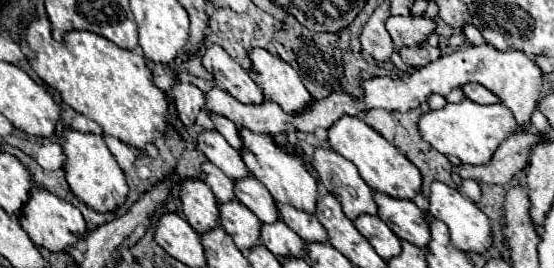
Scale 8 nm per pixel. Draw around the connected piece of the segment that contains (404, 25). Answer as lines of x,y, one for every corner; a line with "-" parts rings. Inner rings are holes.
390,16
386,20
386,30
394,30
394,44
396,44
396,52
394,52
394,66
398,70
406,72
406,64
400,60
398,50
402,46
416,46
422,44
432,32
434,32
436,24
428,18
412,18
412,16

